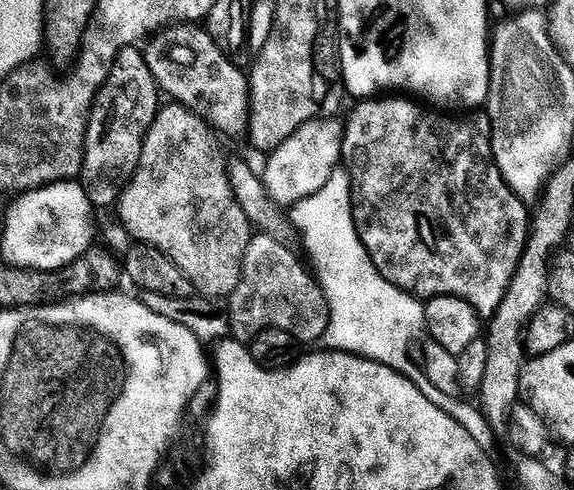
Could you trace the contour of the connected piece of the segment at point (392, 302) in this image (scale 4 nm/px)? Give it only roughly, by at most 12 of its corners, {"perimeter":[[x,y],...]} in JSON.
{"perimeter":[[335,170],[290,214],[328,301],[327,351],[405,375],[480,449],[481,410],[440,392],[412,345],[425,304],[388,282]]}

